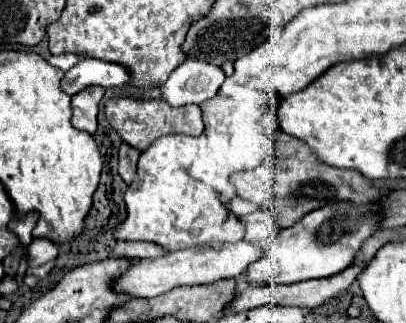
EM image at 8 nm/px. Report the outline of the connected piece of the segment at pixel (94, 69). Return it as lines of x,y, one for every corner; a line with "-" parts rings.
83,60
77,62
71,70
65,72
61,80
61,90
67,92
69,96
89,88
89,86
123,86
129,82
129,72
113,62
103,62
103,60

